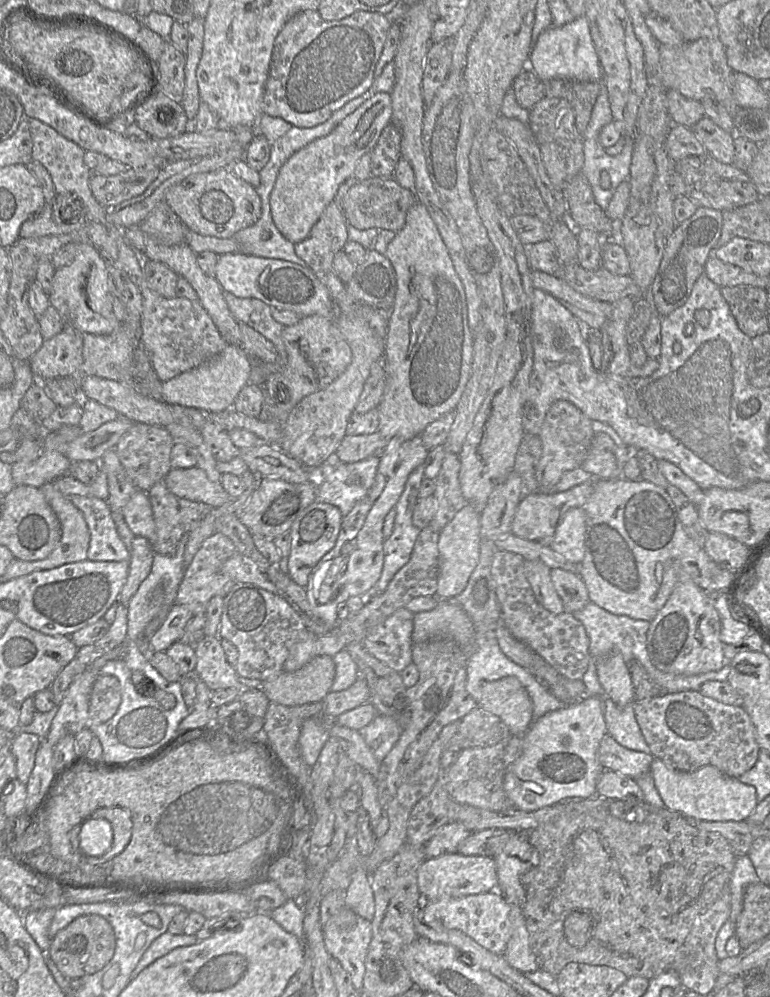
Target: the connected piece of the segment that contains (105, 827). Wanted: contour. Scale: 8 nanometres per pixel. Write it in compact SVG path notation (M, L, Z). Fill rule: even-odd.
M90 816L78 827L75 849L84 858L97 858L104 855L112 843L113 829L106 819Z

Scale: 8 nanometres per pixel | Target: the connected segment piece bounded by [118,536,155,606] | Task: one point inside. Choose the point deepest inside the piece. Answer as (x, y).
(141, 552)

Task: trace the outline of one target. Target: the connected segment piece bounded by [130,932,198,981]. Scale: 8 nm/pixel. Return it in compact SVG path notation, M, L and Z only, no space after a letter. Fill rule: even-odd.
M165 932L157 939L155 939L148 950L143 954L141 960L137 964L136 968L133 970L130 981L134 979L140 972L152 964L155 960L164 955L168 954L170 951L179 948L194 945L198 942L195 935L172 935Z

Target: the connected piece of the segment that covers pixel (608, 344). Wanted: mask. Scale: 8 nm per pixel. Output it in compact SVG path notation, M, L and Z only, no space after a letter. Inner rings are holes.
M625 297L612 303L611 314L600 330L603 354L599 370L604 373L622 377L647 377L659 367L658 360L651 358L647 358L641 367L631 363L625 330L634 302L634 299Z

